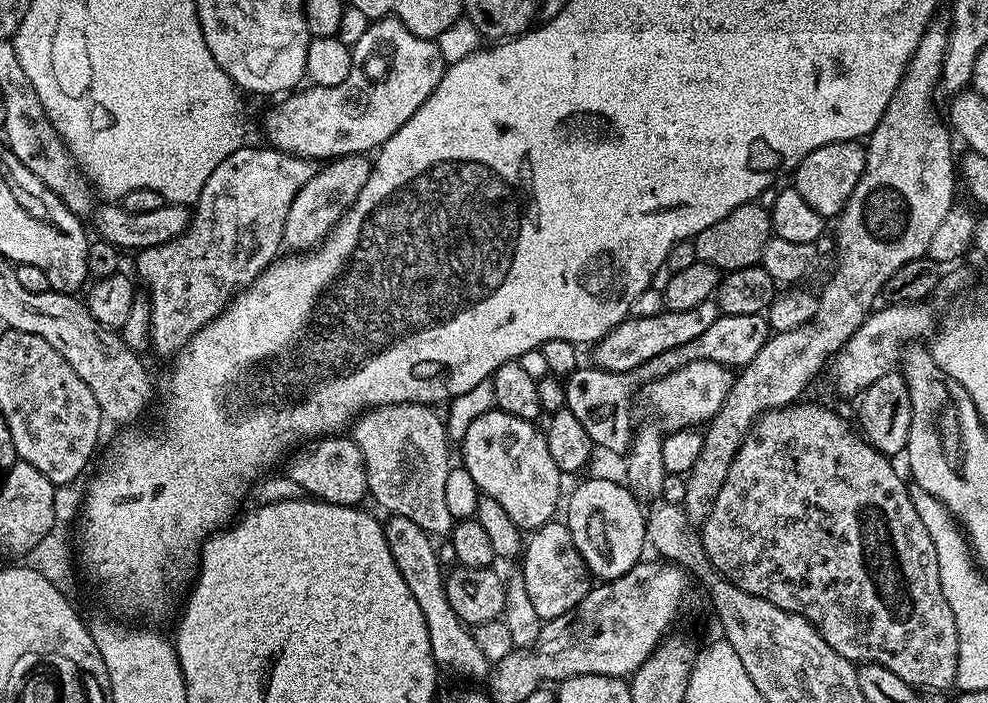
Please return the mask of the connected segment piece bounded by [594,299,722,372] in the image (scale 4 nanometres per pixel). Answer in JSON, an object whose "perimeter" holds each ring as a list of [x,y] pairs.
{"perimeter":[[[711,299],[698,302],[698,306],[690,306],[690,310],[677,312],[665,310],[653,316],[629,316],[614,330],[610,330],[610,334],[596,341],[595,363],[611,372],[634,370],[634,366],[650,362],[650,358],[662,354],[662,350],[670,350],[674,346],[682,346],[682,342],[691,342],[694,338],[698,338],[698,334],[705,332],[721,314],[715,299]]]}

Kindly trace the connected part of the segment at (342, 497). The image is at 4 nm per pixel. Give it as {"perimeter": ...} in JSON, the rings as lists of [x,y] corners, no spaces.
{"perimeter":[[[337,434],[321,438],[315,441],[311,447],[301,447],[287,461],[287,464],[289,464],[286,468],[286,474],[295,482],[298,482],[302,492],[309,497],[325,500],[328,504],[356,506],[361,503],[360,499],[363,496],[367,497],[369,495],[366,466],[362,458],[362,450],[358,450],[356,441],[351,438],[343,440],[344,438],[343,435]]]}

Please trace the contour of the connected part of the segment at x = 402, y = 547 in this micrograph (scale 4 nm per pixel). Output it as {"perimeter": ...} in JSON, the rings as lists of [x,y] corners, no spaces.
{"perimeter":[[[389,515],[384,524],[384,533],[388,539],[390,550],[394,554],[394,562],[406,578],[406,586],[410,586],[410,594],[414,594],[414,602],[422,610],[422,618],[426,618],[426,630],[430,634],[430,650],[437,665],[456,676],[465,676],[468,680],[480,680],[489,675],[490,663],[473,636],[473,629],[463,624],[454,614],[450,602],[446,598],[445,569],[440,563],[438,548],[433,537],[428,535],[422,526],[410,522],[410,518]]]}

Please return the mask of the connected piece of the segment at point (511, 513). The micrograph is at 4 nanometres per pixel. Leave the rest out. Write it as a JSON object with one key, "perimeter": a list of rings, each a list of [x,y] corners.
{"perimeter":[[[493,410],[488,413],[482,414],[480,418],[476,418],[472,425],[468,427],[464,439],[459,441],[458,448],[460,452],[464,455],[462,459],[462,465],[466,470],[470,472],[474,482],[477,483],[478,488],[480,489],[483,495],[489,496],[494,499],[495,502],[498,502],[499,506],[502,506],[506,510],[507,517],[510,518],[510,522],[514,522],[520,527],[521,530],[535,530],[540,528],[542,525],[549,523],[553,519],[552,516],[556,512],[556,507],[561,507],[562,496],[560,500],[560,480],[562,480],[562,474],[558,470],[558,466],[554,466],[554,458],[550,454],[550,446],[546,446],[546,438],[544,437],[544,432],[541,429],[536,429],[537,425],[531,420],[523,420],[522,418],[514,418],[514,414],[506,414],[499,410]]]}

